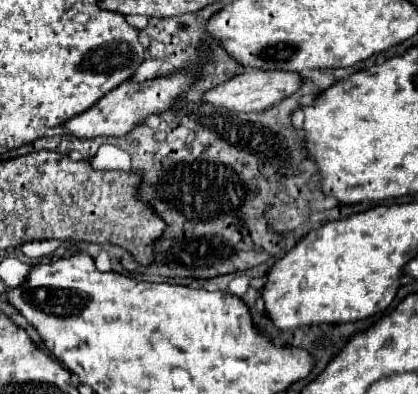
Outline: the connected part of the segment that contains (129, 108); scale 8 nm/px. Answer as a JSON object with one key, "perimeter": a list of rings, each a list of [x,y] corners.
{"perimeter":[[[188,74],[162,76],[162,78],[154,78],[154,80],[144,80],[140,84],[124,82],[124,84],[116,86],[116,90],[110,90],[108,94],[104,94],[104,98],[100,98],[100,102],[90,106],[90,110],[86,110],[84,114],[78,114],[76,118],[70,118],[60,128],[66,130],[70,138],[80,138],[80,140],[98,138],[98,136],[122,138],[134,126],[138,126],[142,120],[146,120],[150,114],[160,114],[160,112],[168,110],[170,106],[174,106],[176,98],[180,94],[184,94],[184,90],[190,84],[192,84],[192,78],[188,78]]]}

